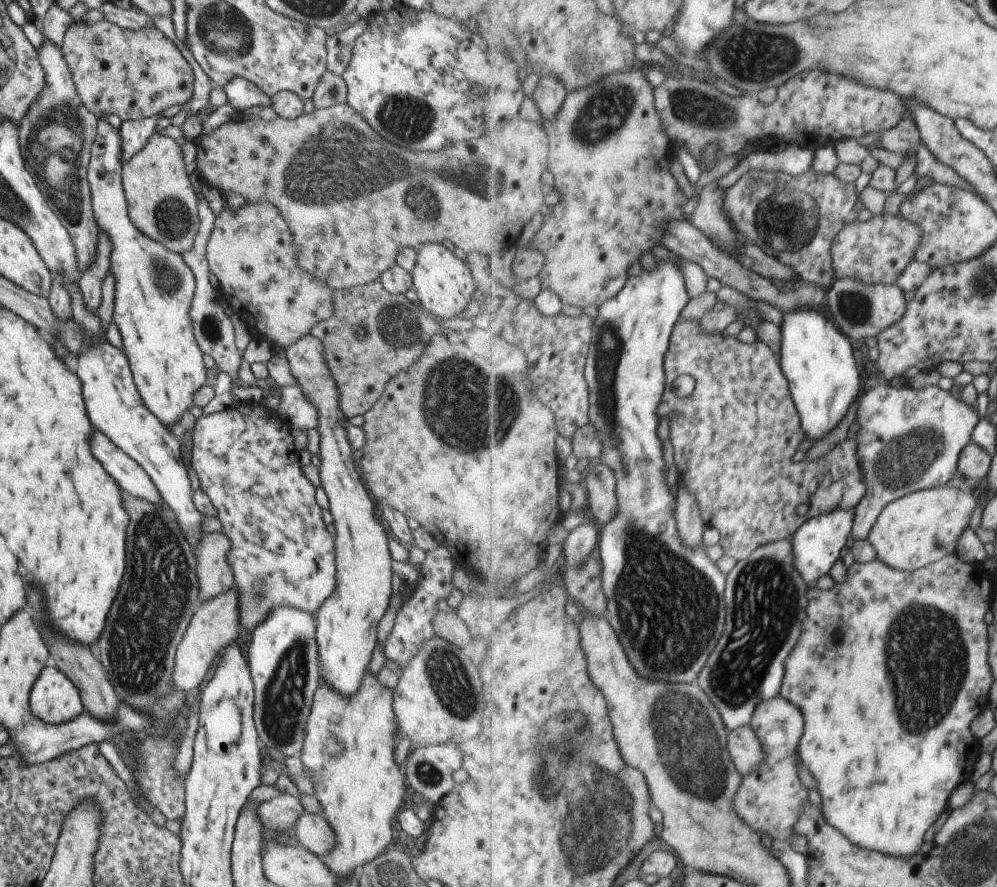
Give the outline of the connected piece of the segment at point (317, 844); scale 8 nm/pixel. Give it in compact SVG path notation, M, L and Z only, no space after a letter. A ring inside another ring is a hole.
M305 812L294 824L293 834L298 844L321 857L334 849L336 838L326 818Z

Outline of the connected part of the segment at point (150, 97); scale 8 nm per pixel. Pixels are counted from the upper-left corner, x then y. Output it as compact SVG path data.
M103 19L94 23L73 21L67 27L60 47L70 68L77 96L96 118L97 114L116 114L121 121L155 117L165 108L173 104L183 105L192 97L194 78L191 67L175 43L158 28L143 27L130 31Z

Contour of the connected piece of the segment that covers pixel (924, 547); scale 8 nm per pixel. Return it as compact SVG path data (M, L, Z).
M945 485L909 493L883 509L868 539L873 543L879 560L896 569L916 571L957 550L957 542L969 528L977 506L979 504L971 490L959 487Z

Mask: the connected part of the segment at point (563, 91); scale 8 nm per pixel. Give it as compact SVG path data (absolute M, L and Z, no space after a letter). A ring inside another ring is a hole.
M543 77L534 92L533 100L543 120L554 121L566 101L568 90L555 77Z

